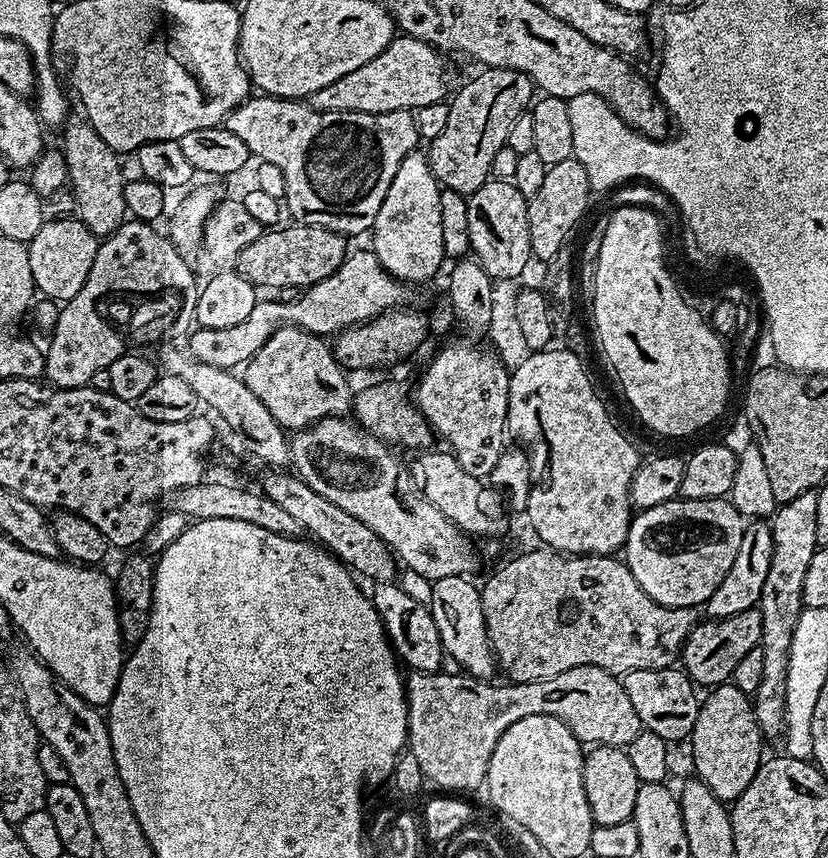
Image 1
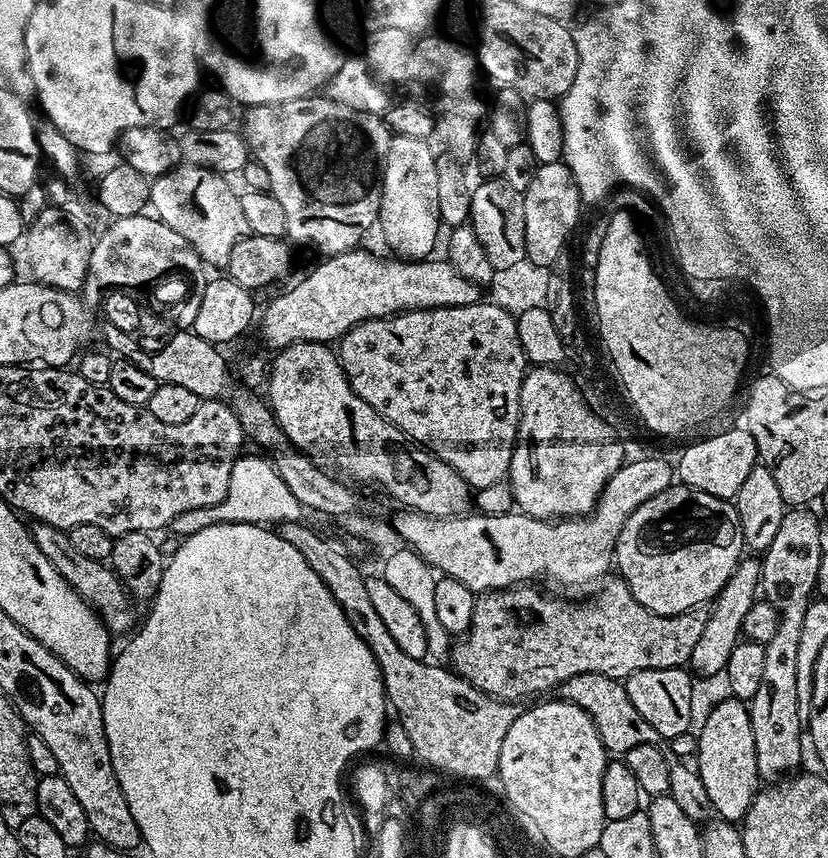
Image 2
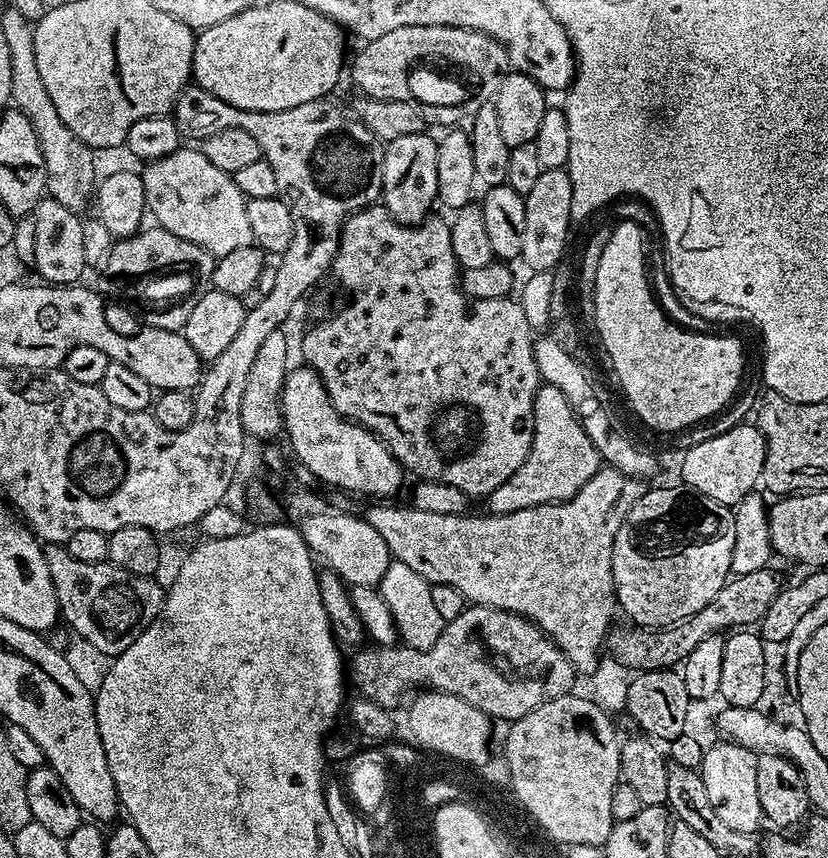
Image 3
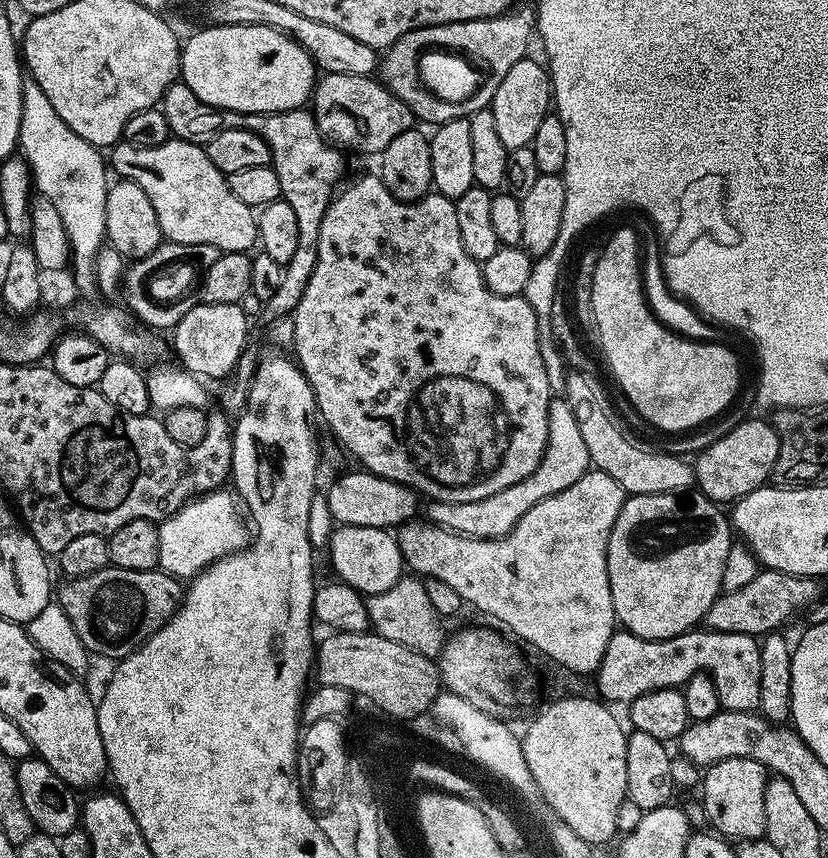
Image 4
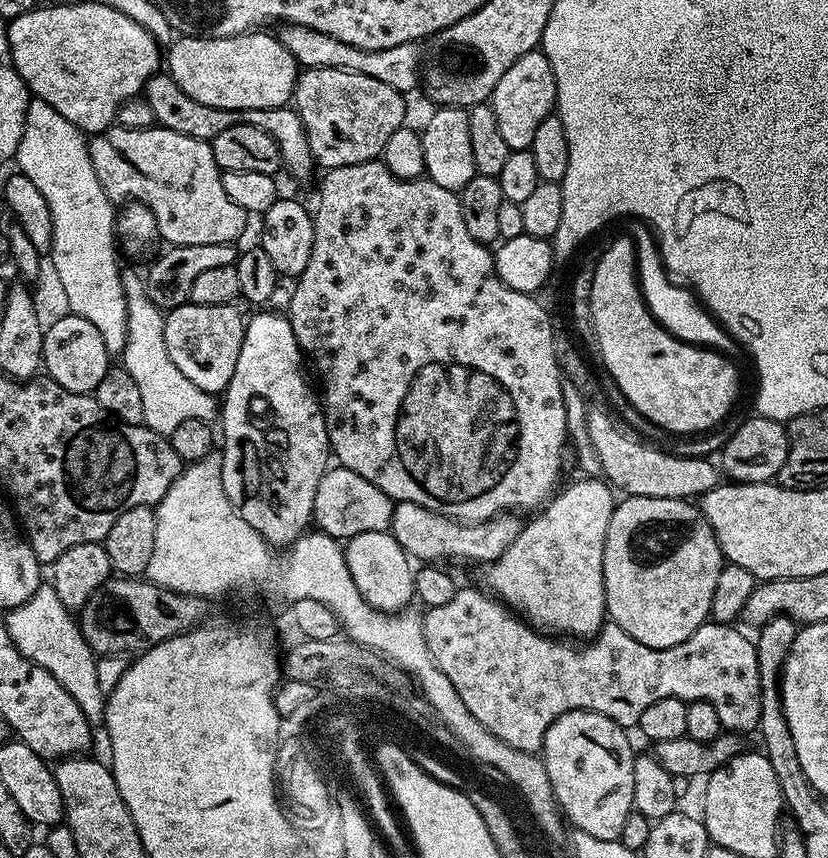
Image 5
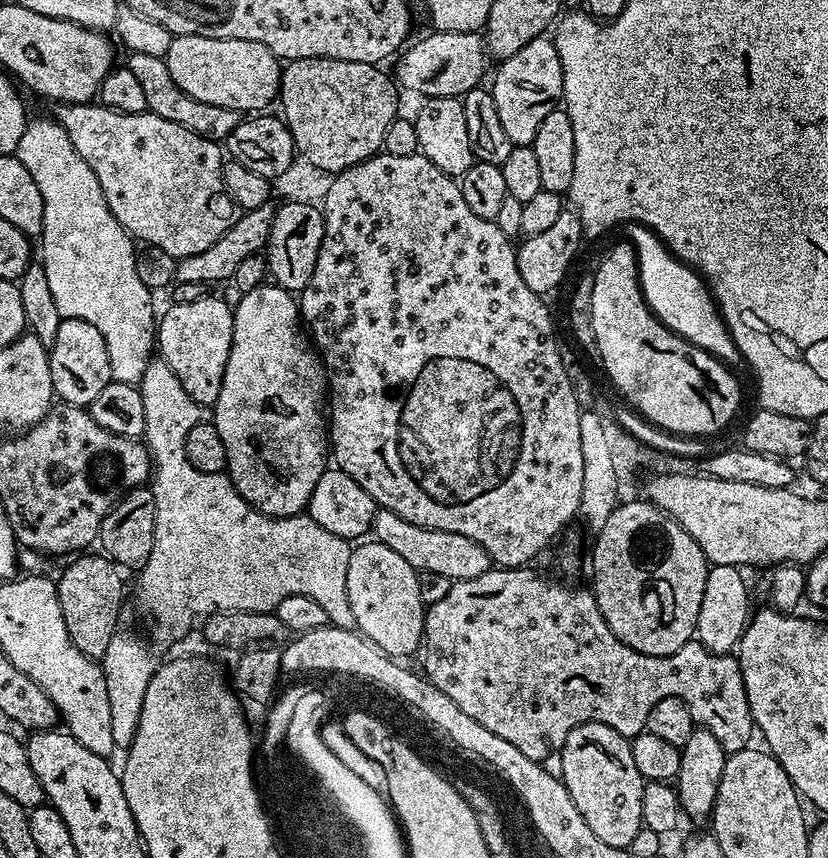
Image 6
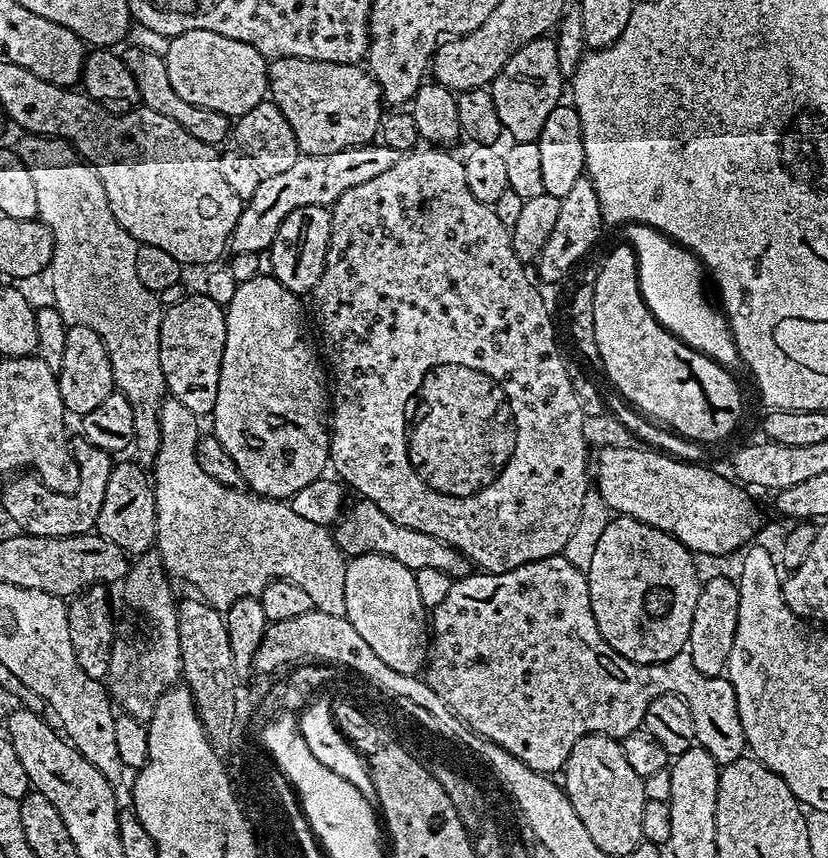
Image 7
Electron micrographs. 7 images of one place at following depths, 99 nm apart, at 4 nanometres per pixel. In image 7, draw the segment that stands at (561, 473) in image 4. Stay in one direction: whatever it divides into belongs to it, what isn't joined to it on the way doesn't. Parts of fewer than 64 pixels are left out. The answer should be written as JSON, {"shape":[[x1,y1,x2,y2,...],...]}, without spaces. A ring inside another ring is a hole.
{"shape":[[368,502,363,506,365,508,355,513,350,524,352,540,357,544,357,549,392,556,413,570,438,570,454,582,476,575,478,562,455,541,449,541,444,536,435,536,426,530,402,526,402,522,390,518,390,514,386,514,386,510,382,510,377,504]]}

